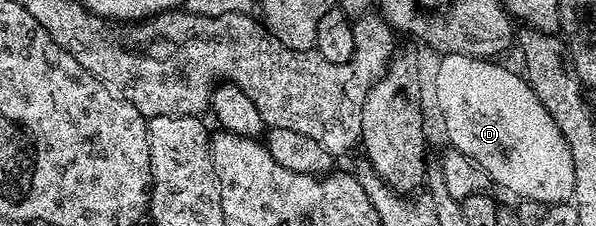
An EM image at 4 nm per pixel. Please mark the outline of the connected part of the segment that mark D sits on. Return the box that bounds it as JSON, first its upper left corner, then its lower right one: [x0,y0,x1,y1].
[440,55,575,206]

